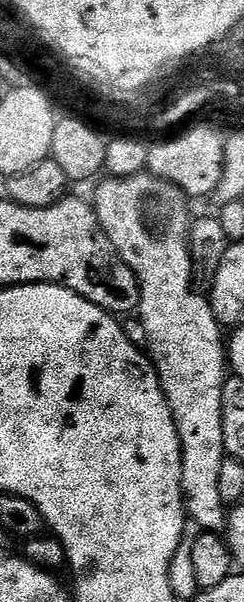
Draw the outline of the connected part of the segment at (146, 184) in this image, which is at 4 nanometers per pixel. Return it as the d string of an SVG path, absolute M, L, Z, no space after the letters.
M148 171L132 177L107 176L105 180L99 187L98 194L92 197L92 204L112 247L116 247L123 263L134 272L138 280L140 295L136 313L137 316L142 316L142 329L146 332L147 343L150 344L148 356L154 363L160 387L168 399L168 407L180 435L182 498L186 501L189 520L193 524L195 521L202 531L225 530L228 507L224 499L220 499L220 467L227 459L222 404L224 387L228 380L228 345L224 340L223 326L219 325L209 300L199 292L194 283L190 254L191 202L175 185L152 176Z

